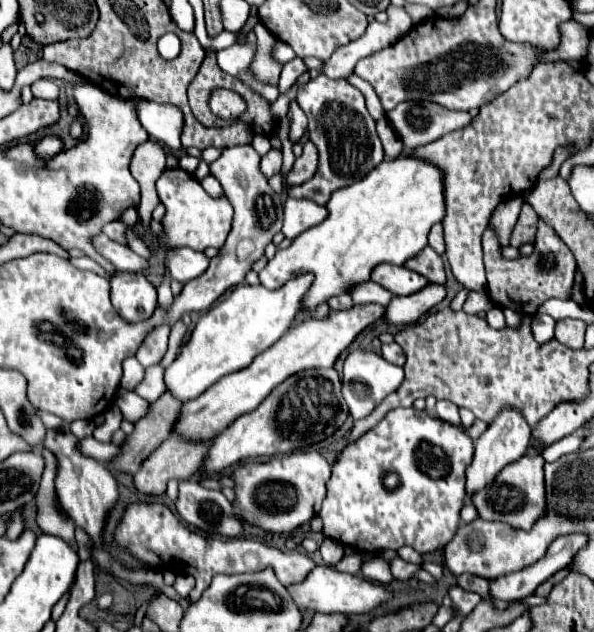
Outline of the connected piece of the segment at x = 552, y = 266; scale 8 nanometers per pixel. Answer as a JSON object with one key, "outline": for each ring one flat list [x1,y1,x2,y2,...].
{"outline":[[542,218,538,220,536,248,532,256,512,260,503,259,497,236,490,226,484,232,482,244,484,244,484,264,488,274,488,294,498,308,510,308,522,316,534,316,538,308,550,298,570,300,568,292,574,286,576,260,572,254,568,258,568,246]]}

